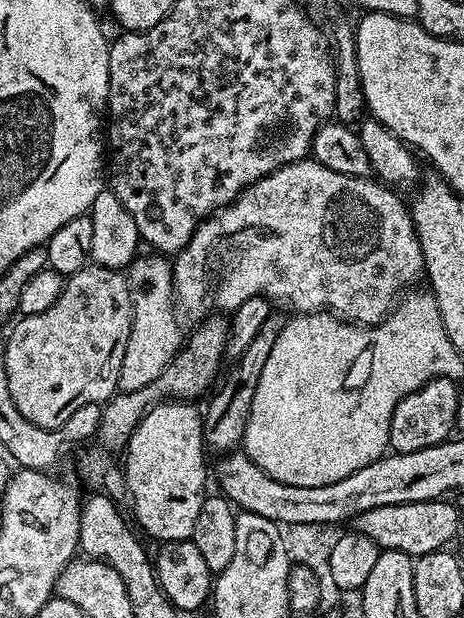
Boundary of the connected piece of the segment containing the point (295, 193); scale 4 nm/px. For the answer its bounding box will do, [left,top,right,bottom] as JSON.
[173,158,424,324]

